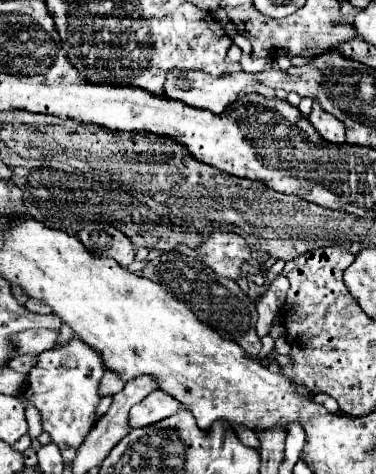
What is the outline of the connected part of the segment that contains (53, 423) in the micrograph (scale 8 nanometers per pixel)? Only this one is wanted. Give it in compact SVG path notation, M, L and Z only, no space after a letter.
M72 338L66 346L38 356L36 368L28 374L28 388L24 394L40 410L44 430L60 448L76 450L96 424L96 408L100 402L98 386L102 374L104 362L100 362L100 354L96 354L92 346L84 346L80 338Z

